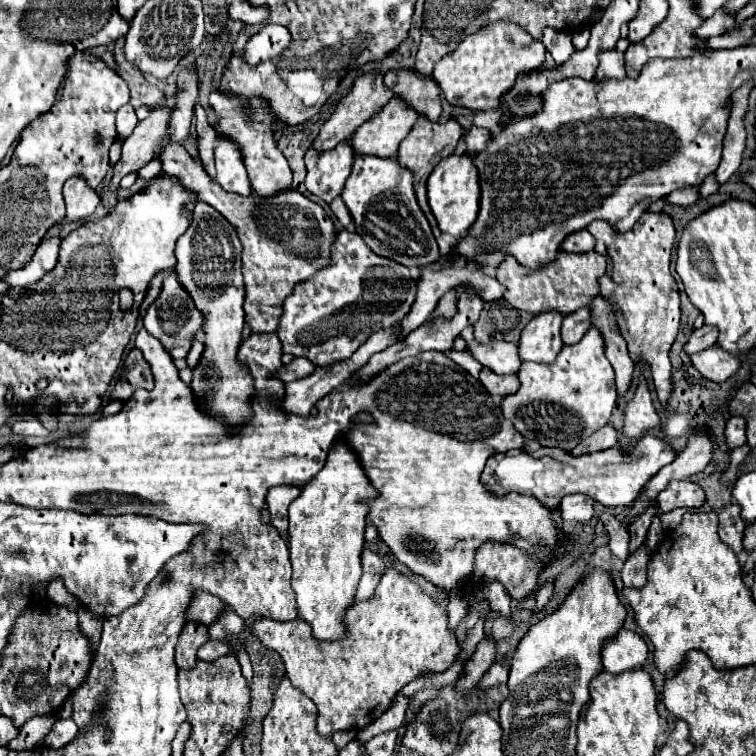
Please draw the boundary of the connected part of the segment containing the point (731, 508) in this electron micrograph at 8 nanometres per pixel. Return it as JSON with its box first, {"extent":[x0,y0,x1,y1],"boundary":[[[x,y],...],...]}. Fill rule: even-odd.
{"extent":[719,504,745,554],"boundary":[[[727,504],[719,512],[719,538],[731,550],[735,550],[735,554],[743,550],[741,540],[743,540],[743,530],[745,530],[745,522],[741,520],[739,512],[741,512],[739,504]]]}

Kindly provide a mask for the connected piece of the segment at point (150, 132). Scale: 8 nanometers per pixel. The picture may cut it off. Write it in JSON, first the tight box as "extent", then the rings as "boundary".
{"extent":[101,96,175,210],"boundary":[[[175,96],[167,98],[165,104],[149,114],[149,118],[141,120],[133,134],[123,142],[123,154],[121,160],[113,166],[113,178],[105,184],[101,190],[101,202],[107,210],[113,210],[117,204],[117,190],[123,176],[131,172],[139,172],[147,162],[155,158],[155,152],[159,152],[161,144],[165,144],[167,138],[167,122],[169,114],[173,110]]]}

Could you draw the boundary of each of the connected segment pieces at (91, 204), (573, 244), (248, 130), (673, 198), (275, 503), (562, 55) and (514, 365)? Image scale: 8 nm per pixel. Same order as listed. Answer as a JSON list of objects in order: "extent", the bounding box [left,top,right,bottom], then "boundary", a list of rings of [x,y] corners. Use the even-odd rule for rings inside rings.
[{"extent":[63,176,99,222],"boundary":[[[73,176],[65,182],[63,188],[63,196],[65,196],[65,204],[67,204],[67,220],[75,222],[75,220],[83,220],[87,216],[91,216],[95,212],[95,208],[99,206],[99,194],[97,190],[93,190],[83,176]]]},{"extent":[563,230,595,254],"boundary":[[[587,230],[571,234],[569,240],[563,242],[563,250],[569,254],[585,254],[585,252],[591,252],[593,246],[595,246],[595,238]]]},{"extent":[209,92,291,198],"boundary":[[[213,92],[209,96],[209,106],[215,112],[215,134],[219,138],[227,138],[237,144],[241,150],[243,164],[247,168],[253,192],[261,198],[275,196],[279,192],[285,192],[291,188],[291,168],[281,154],[281,150],[275,146],[275,134],[273,134],[273,116],[269,114],[269,108],[261,98],[253,98],[253,102],[245,102],[245,98],[225,98],[221,92]],[[245,108],[251,108],[255,114],[247,114]]]},{"extent":[665,190,699,206],"boundary":[[[675,190],[665,200],[667,200],[667,204],[673,204],[673,206],[691,206],[699,200],[697,192],[699,190]]]},{"extent":[267,484,301,540],"boundary":[[[283,484],[283,486],[273,486],[267,496],[271,522],[285,540],[287,540],[287,508],[299,496],[299,492],[301,492],[301,488]]]},{"extent":[543,30,575,64],"boundary":[[[543,30],[543,44],[557,64],[565,62],[575,52],[571,44],[571,34],[565,30]]]},{"extent":[459,328,521,374],"boundary":[[[465,328],[459,334],[465,340],[465,350],[485,368],[495,374],[517,374],[521,360],[517,358],[517,346],[509,342],[491,340],[489,344],[477,342],[471,328]]]}]

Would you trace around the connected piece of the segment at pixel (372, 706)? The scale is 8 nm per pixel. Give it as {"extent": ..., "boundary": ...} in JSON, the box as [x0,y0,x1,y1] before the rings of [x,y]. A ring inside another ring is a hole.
{"extent":[251,568,459,736],"boundary":[[[387,568],[387,572],[383,574],[377,586],[377,594],[373,596],[373,602],[357,602],[347,608],[347,634],[343,640],[319,642],[313,636],[311,626],[299,618],[291,622],[259,618],[251,626],[251,632],[263,646],[279,652],[287,668],[287,678],[293,682],[295,688],[299,688],[315,702],[319,710],[317,732],[321,736],[331,736],[339,730],[361,730],[363,726],[371,724],[391,706],[393,698],[405,684],[415,680],[421,672],[445,672],[455,662],[459,652],[459,644],[455,636],[449,632],[447,612],[439,608],[435,598],[431,598],[425,590],[421,590],[407,576],[399,574],[395,568]]]}

